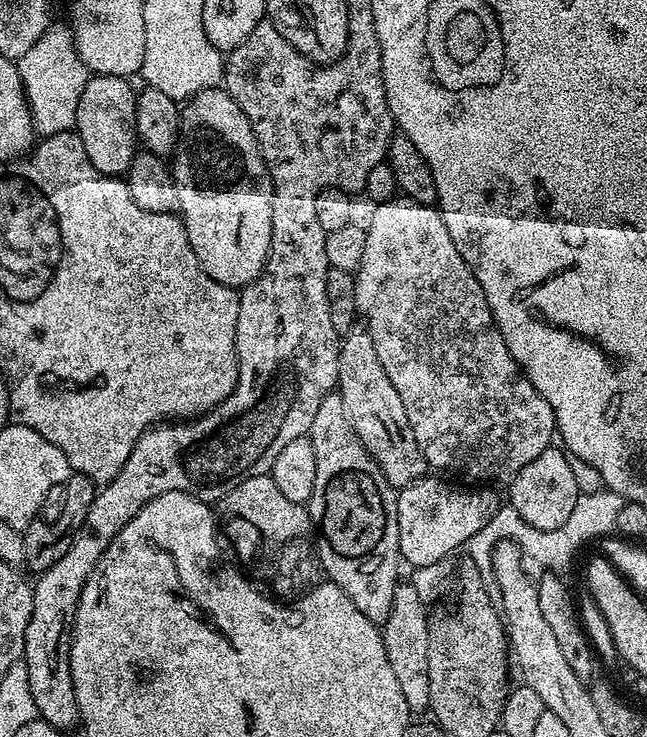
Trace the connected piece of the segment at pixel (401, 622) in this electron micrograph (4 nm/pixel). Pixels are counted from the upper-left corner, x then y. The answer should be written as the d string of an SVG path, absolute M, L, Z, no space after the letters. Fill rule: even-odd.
M412 582L397 583L394 590L394 601L390 610L390 617L382 625L381 636L386 648L386 658L389 659L390 667L397 676L398 686L405 695L408 709L411 713L425 713L429 709L428 687L428 642L429 626L431 619L426 614L426 606L422 598L421 589Z

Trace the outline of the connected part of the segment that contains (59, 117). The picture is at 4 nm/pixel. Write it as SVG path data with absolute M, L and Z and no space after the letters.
M49 27L44 36L38 38L38 42L34 42L34 46L30 46L30 50L26 50L18 61L28 109L32 115L32 127L41 137L75 129L78 98L82 98L82 90L90 75L72 40L71 27L56 27Z

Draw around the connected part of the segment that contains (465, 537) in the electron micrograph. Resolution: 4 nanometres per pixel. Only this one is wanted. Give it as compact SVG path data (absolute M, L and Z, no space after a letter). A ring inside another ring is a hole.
M429 474L396 493L398 498L398 542L400 543L400 559L405 565L412 564L413 569L430 568L439 565L439 560L444 560L455 548L463 549L490 518L494 518L498 507L496 496L488 486L468 486L472 488L459 488L456 484L447 484L447 479L436 474Z

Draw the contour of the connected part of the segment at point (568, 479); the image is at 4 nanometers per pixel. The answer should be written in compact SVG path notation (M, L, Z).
M550 446L542 450L534 462L526 462L526 466L522 466L522 470L518 470L518 474L510 481L510 507L518 510L520 517L534 526L534 530L558 530L558 526L563 526L566 518L570 518L582 495L578 478L574 478L574 470L570 470L568 458L569 453L563 447Z

